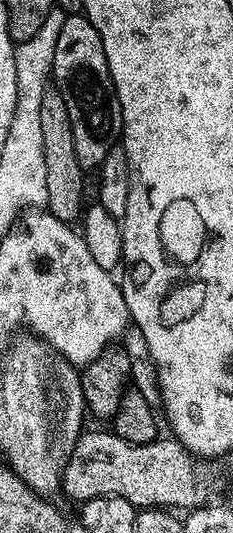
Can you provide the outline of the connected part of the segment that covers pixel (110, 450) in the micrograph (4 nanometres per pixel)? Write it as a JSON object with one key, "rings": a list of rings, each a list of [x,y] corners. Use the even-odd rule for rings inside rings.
{"rings":[[[112,431],[78,435],[61,473],[60,491],[76,502],[94,500],[100,496],[117,496],[137,510],[192,510],[202,507],[213,488],[213,476],[201,472],[196,459],[176,440],[155,438],[150,444],[129,444]]]}

